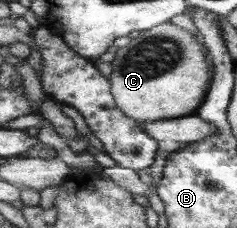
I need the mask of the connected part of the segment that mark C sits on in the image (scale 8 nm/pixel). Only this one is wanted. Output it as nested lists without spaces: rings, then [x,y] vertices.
[[[167,22],[143,31],[126,47],[118,49],[112,61],[113,93],[119,107],[137,122],[155,122],[195,116],[206,99],[209,66],[207,47],[200,45],[187,29]]]

